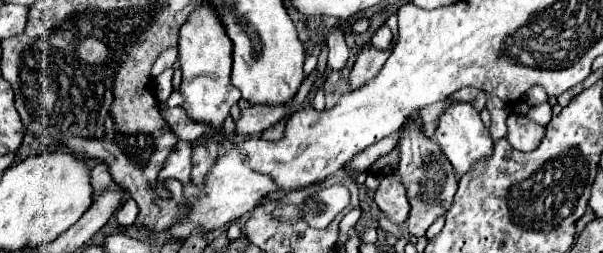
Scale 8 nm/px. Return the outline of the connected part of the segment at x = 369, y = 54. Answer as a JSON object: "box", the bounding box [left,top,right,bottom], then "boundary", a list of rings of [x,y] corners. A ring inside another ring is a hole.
{"box":[348,47,390,89],"boundary":[[[374,47],[362,51],[348,75],[348,85],[350,89],[360,89],[364,87],[370,79],[374,79],[378,75],[378,71],[382,69],[384,61],[388,59],[390,51],[376,51]]]}

